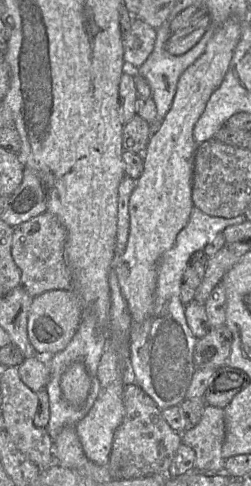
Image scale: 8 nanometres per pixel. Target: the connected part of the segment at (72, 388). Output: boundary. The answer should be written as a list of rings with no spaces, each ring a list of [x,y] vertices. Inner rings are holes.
[[[81,361],[70,364],[61,376],[60,387],[63,397],[73,406],[85,403],[91,386],[92,378]]]

